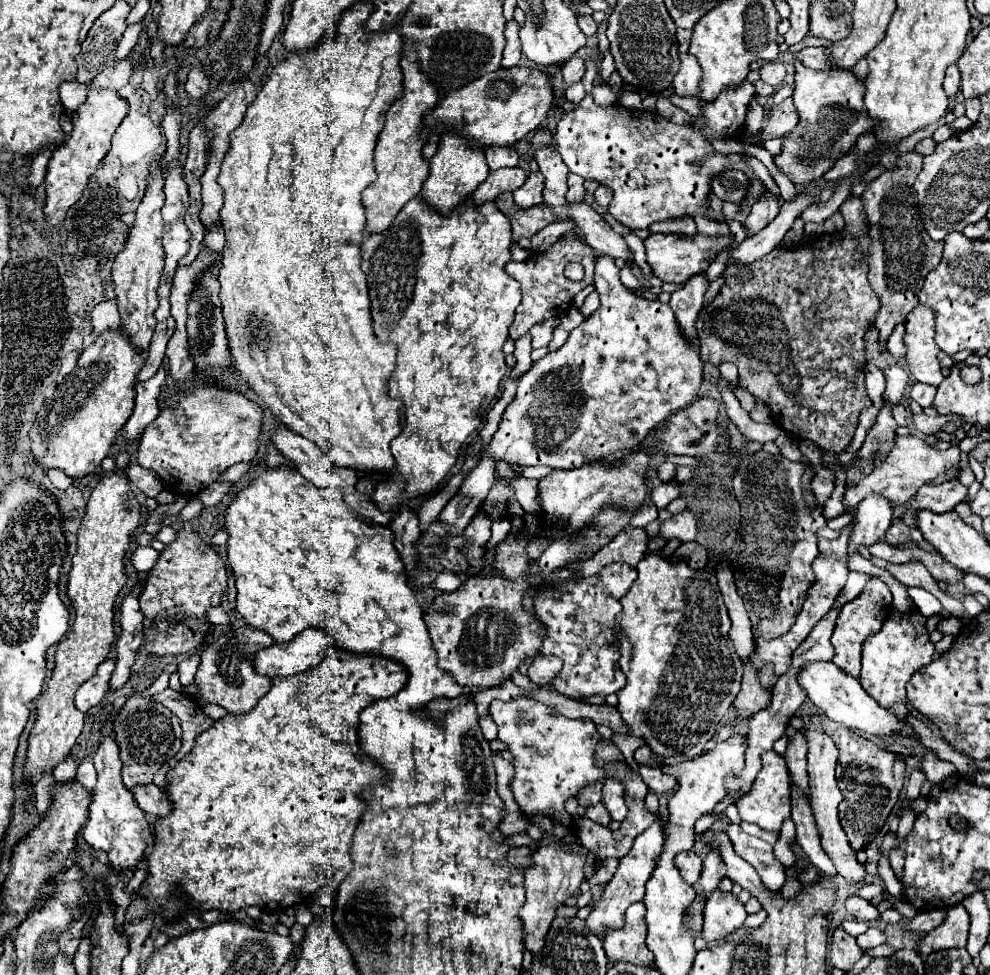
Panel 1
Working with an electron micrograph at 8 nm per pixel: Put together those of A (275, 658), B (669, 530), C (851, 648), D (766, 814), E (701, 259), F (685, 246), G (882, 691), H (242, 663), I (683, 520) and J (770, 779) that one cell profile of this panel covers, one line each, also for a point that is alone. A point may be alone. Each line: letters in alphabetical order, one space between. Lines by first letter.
A
B I
C
D J
E F
G
H

